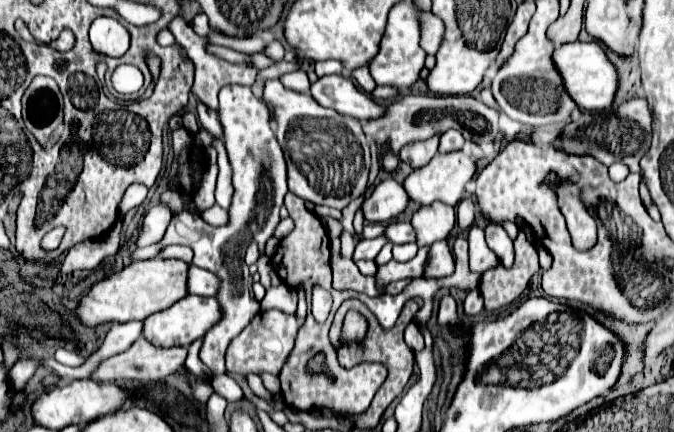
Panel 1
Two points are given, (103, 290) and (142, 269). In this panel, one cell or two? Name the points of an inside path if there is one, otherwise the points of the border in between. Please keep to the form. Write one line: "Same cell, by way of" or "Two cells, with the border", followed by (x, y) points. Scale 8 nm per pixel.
Same cell, by way of (107, 295)

